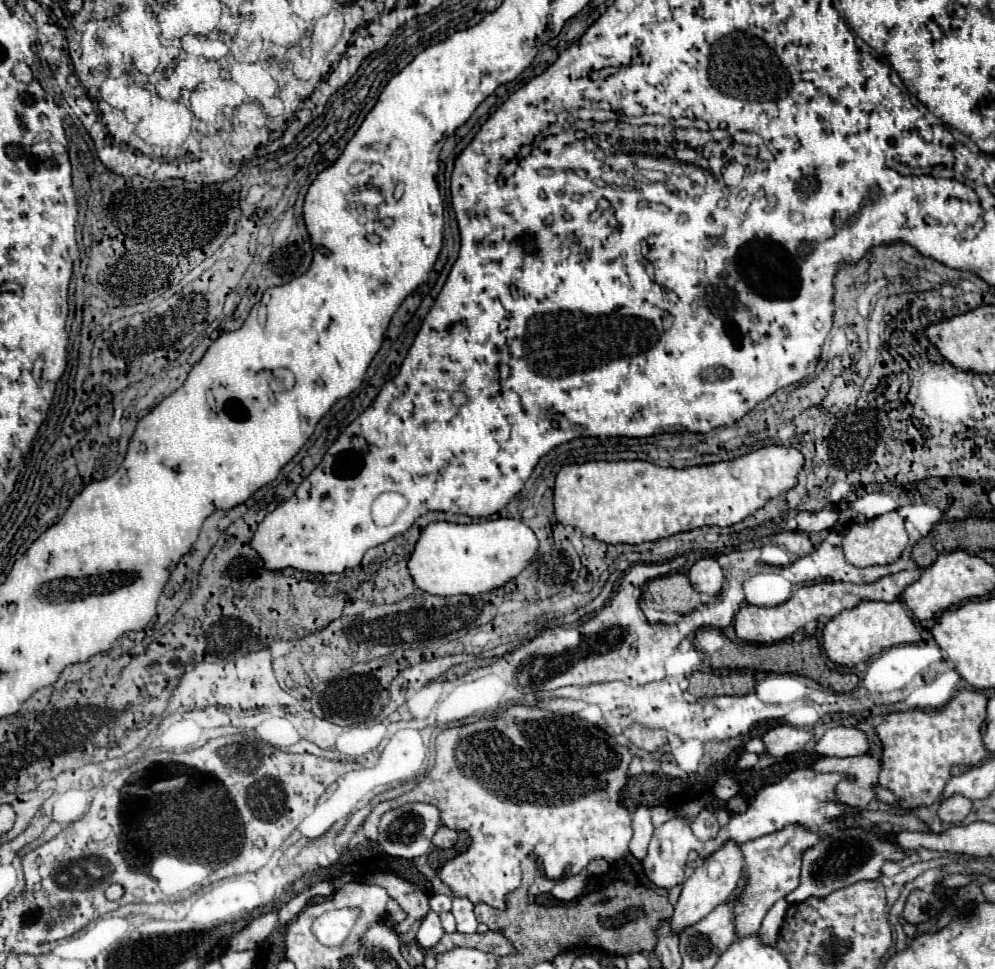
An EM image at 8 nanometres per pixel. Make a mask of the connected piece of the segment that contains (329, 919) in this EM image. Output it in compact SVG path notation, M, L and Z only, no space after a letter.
M343 907L343 909L327 911L319 919L313 921L311 933L315 933L317 941L327 947L341 947L345 945L359 915L361 911L357 907Z

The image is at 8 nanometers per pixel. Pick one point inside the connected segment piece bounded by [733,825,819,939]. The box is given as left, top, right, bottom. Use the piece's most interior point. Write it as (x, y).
(773, 861)

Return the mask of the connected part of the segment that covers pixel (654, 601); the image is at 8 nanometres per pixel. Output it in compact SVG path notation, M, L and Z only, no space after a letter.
M671 573L647 583L651 605L659 611L687 615L701 605L701 595L691 587L683 573Z

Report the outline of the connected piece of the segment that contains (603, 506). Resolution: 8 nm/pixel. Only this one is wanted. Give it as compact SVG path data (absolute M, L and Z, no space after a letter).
M763 447L739 459L715 465L699 465L687 469L657 467L649 461L589 461L583 465L567 465L557 473L555 481L555 517L563 525L577 527L585 537L617 545L639 545L671 537L675 533L693 531L705 525L731 527L761 509L769 499L787 493L797 485L797 473L803 469L803 455L793 447Z

